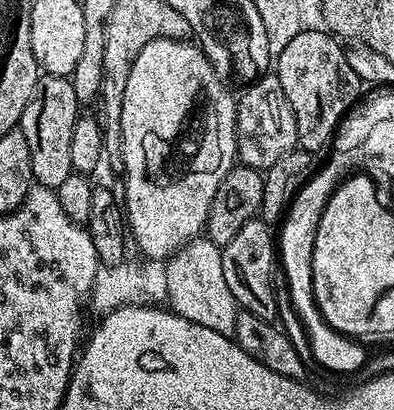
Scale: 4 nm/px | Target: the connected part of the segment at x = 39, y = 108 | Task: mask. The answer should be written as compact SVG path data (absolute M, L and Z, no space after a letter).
M41 74L30 101L20 118L19 130L30 145L30 169L33 180L39 186L55 188L74 174L70 161L70 141L74 137L74 125L82 114L82 104L74 93L71 78L62 75Z

